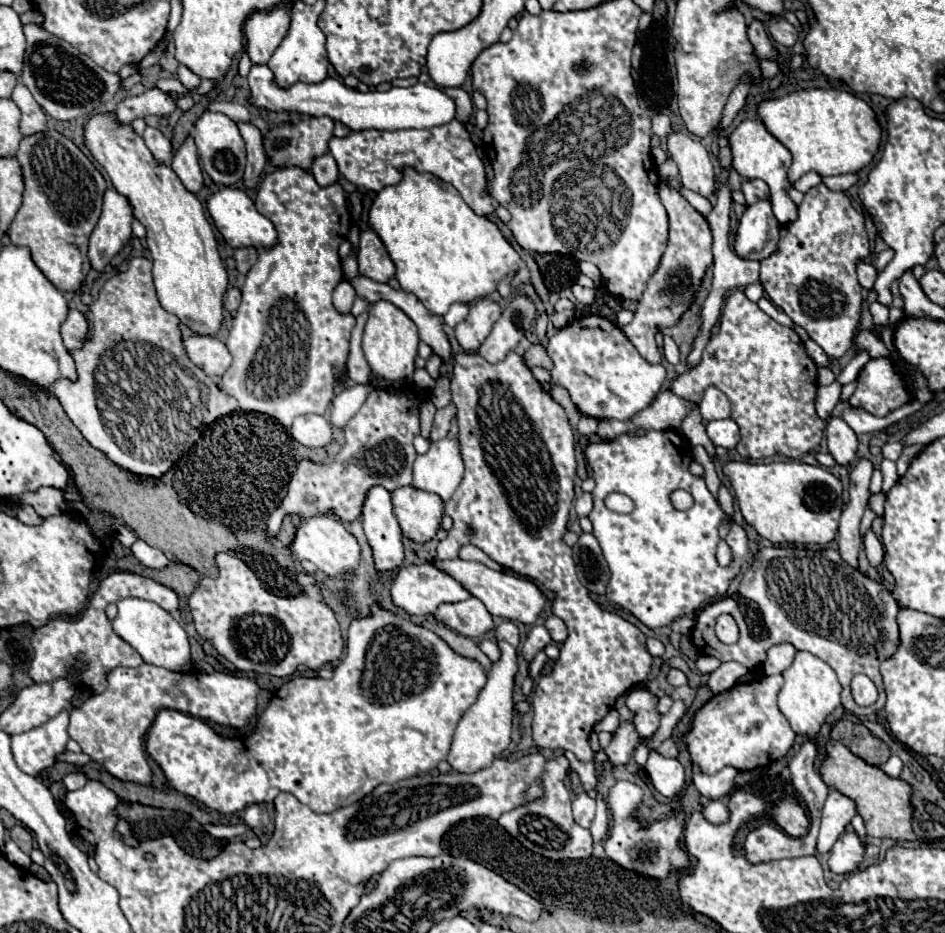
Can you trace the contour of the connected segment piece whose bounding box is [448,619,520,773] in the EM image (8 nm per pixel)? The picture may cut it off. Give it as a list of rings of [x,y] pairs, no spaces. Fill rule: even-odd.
[[[504,619],[500,625],[494,627],[496,643],[500,649],[500,659],[492,663],[488,671],[488,681],[484,689],[480,691],[476,703],[462,715],[454,741],[448,753],[448,763],[454,767],[454,771],[460,773],[476,773],[488,765],[492,765],[494,759],[502,755],[502,751],[510,745],[510,733],[512,733],[512,715],[514,715],[514,679],[518,673],[518,627]]]

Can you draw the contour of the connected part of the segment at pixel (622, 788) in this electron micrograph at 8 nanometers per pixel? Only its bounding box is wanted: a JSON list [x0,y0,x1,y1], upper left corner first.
[606,781,688,879]

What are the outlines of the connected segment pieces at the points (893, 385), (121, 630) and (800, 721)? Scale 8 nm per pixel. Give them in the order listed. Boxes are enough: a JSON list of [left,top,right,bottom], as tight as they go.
[[850,359,908,417],[112,597,190,671],[778,651,842,741]]

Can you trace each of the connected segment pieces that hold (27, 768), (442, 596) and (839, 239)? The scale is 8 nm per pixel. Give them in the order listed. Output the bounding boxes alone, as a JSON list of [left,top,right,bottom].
[[12,711,68,775],[390,563,472,615],[760,183,870,357]]

